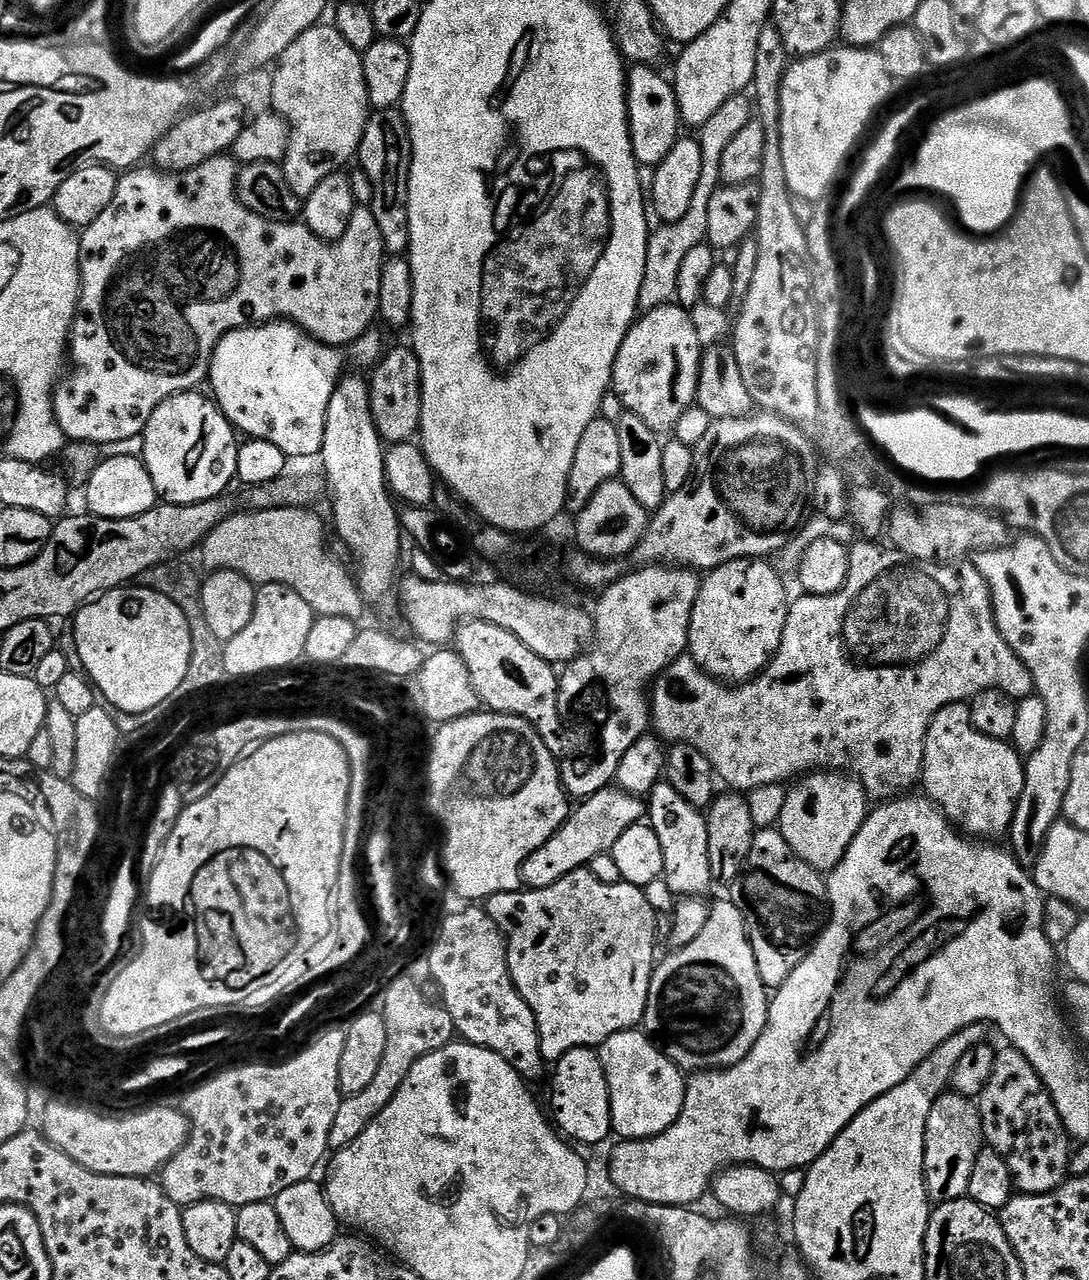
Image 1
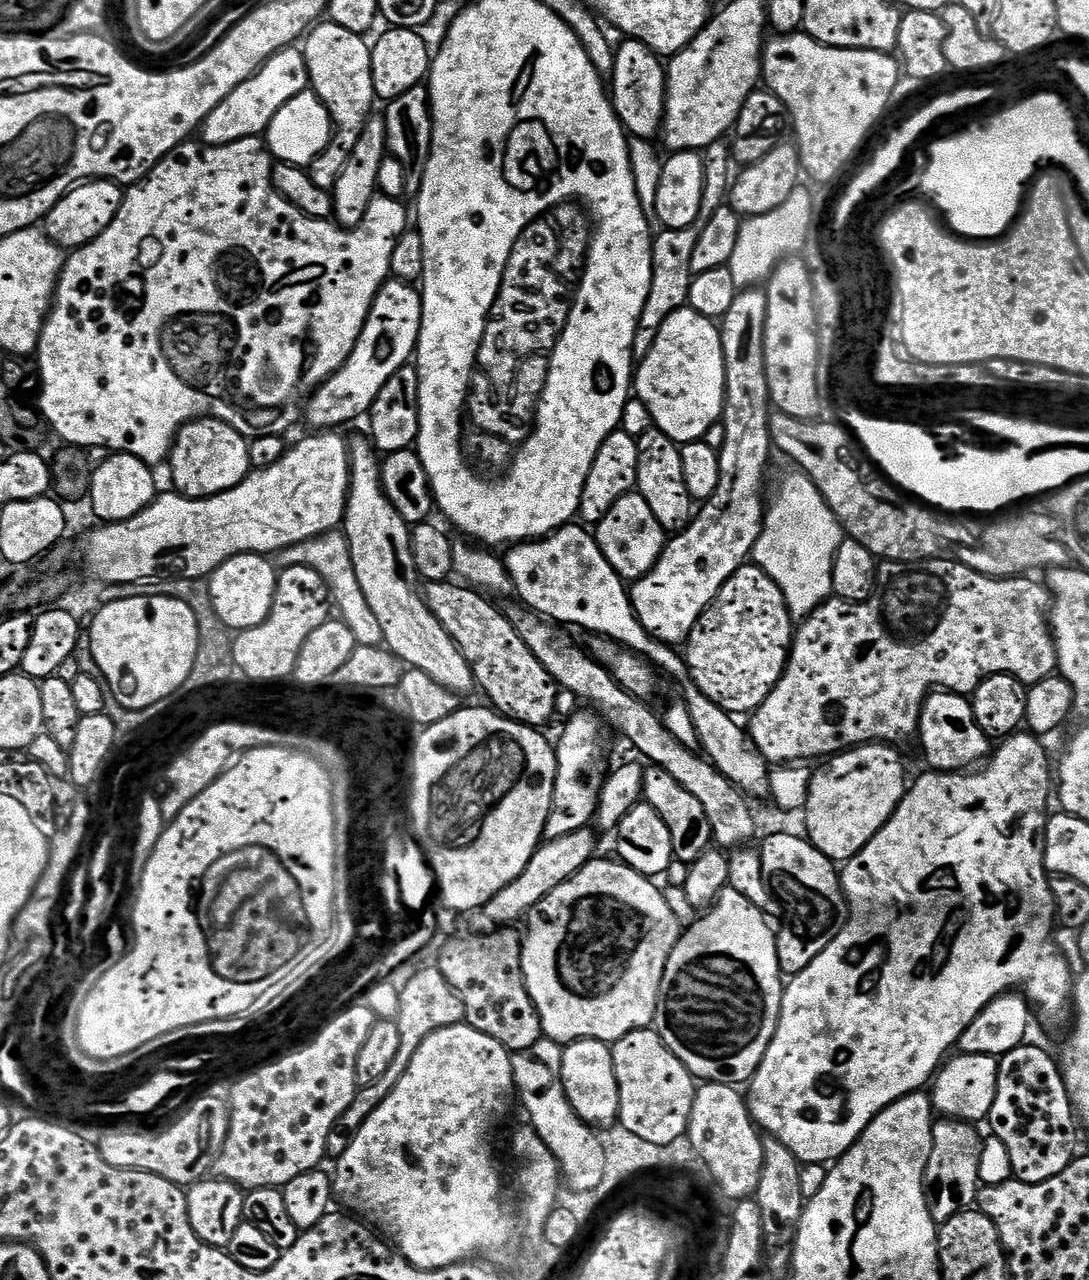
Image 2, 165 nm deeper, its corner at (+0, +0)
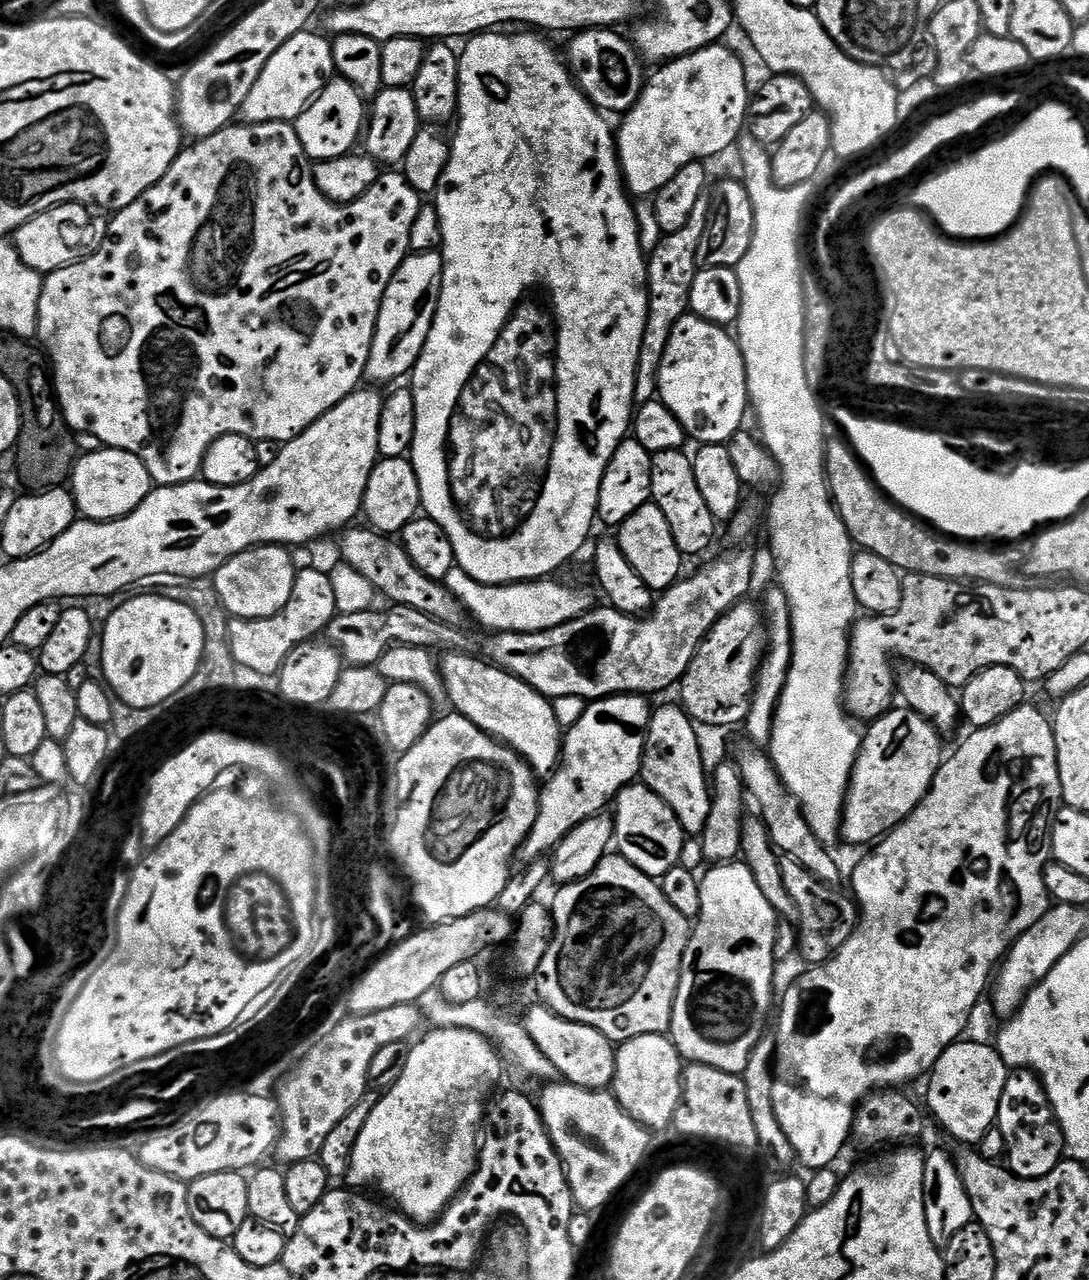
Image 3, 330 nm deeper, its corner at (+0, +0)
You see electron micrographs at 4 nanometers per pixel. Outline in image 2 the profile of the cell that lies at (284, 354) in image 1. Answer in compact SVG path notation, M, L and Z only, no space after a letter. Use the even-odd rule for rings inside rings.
M388 278L380 285L361 336L346 362L325 384L321 384L306 401L306 420L316 430L336 430L359 416L367 417L374 398L382 394L382 386L394 378L400 368L413 359L422 326L421 293L406 280Z

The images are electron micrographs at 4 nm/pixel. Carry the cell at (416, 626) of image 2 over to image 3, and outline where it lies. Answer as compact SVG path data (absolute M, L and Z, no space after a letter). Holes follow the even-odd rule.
M448 652L445 660L439 661L440 673L444 675L444 691L447 703L452 703L459 715L465 716L474 726L478 726L487 736L492 736L501 744L521 756L537 777L547 778L556 770L560 763L562 751L562 729L554 714L554 703L547 696L538 694L526 682L516 676L511 676L506 670L488 663L483 658L468 656L464 652Z

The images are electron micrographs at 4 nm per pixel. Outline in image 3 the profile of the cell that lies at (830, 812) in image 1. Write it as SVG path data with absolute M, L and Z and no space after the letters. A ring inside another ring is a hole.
M907 706L893 707L891 710L885 712L884 715L879 716L877 720L871 721L871 723L867 725L867 728L860 742L860 753L858 754L856 765L852 771L852 781L848 783L848 797L844 800L844 811L840 821L840 834L845 841L848 839L852 844L868 844L867 846L872 846L881 838L887 836L889 832L897 828L897 826L916 809L918 802L922 802L922 798L926 798L926 794L930 790L930 786L934 782L934 778L938 774L941 764L943 764L946 759L946 751L944 752L944 744L940 741L943 740L942 734L936 729L936 725L933 724L931 720L927 720L922 714L918 714Z

